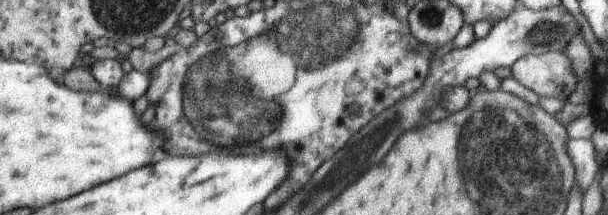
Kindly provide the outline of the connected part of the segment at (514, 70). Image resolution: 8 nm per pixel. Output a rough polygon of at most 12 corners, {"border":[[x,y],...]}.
{"border":[[565,52],[524,55],[509,70],[565,102],[579,82]]}

